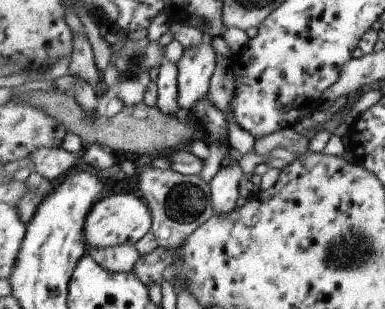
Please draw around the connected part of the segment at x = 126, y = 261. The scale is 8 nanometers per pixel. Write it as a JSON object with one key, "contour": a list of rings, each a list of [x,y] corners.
{"contour":[[[123,245],[109,248],[91,248],[87,254],[98,261],[109,272],[133,273],[141,254],[134,245]]]}

